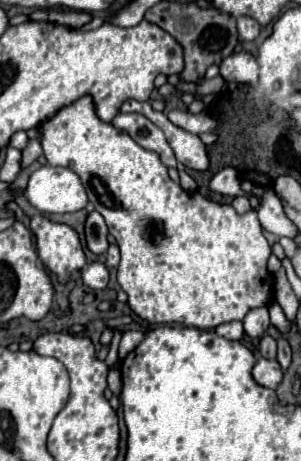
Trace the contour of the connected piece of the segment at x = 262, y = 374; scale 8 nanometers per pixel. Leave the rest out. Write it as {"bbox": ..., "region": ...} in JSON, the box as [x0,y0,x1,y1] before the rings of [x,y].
{"bbox":[252,358,282,388],"region":[[[258,358],[252,374],[254,374],[254,380],[266,388],[278,388],[278,384],[282,382],[282,368],[278,360]]]}

